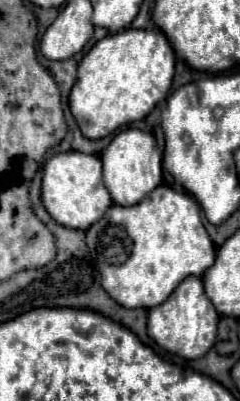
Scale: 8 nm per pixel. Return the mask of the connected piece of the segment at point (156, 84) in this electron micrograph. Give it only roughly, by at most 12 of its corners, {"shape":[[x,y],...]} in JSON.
{"shape":[[156,30],[102,38],[70,110],[90,138],[168,96],[174,50]]}

